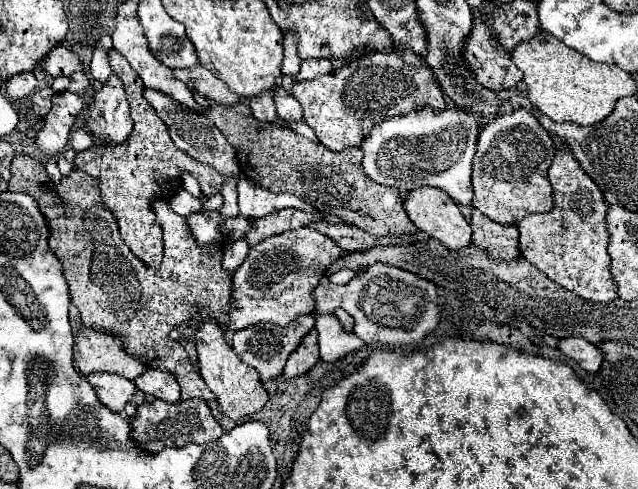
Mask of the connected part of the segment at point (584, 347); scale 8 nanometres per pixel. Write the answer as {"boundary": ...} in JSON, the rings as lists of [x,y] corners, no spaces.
{"boundary":[[[563,338],[559,340],[557,348],[563,356],[575,360],[585,372],[597,372],[603,362],[601,350],[597,350],[597,346],[587,342],[585,338]]]}

